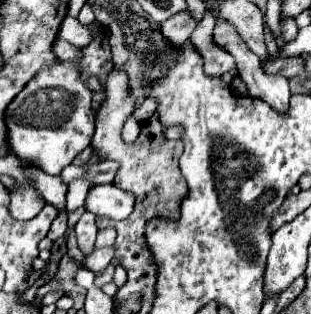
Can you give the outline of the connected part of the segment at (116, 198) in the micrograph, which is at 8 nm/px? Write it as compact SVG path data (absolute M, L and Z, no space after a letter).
M94 185L86 197L86 209L96 217L126 219L132 213L134 197L114 185Z

